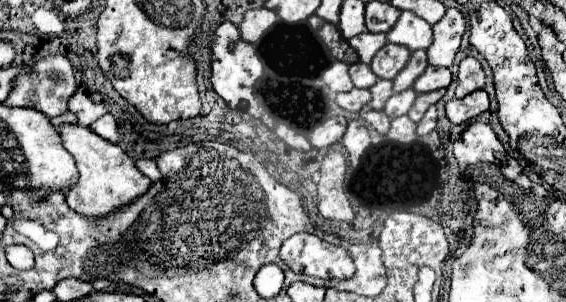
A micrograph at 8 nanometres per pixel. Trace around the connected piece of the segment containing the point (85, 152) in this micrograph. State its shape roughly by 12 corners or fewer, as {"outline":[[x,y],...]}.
{"outline":[[80,124],[56,128],[78,168],[66,202],[106,216],[150,188],[118,146]]}

